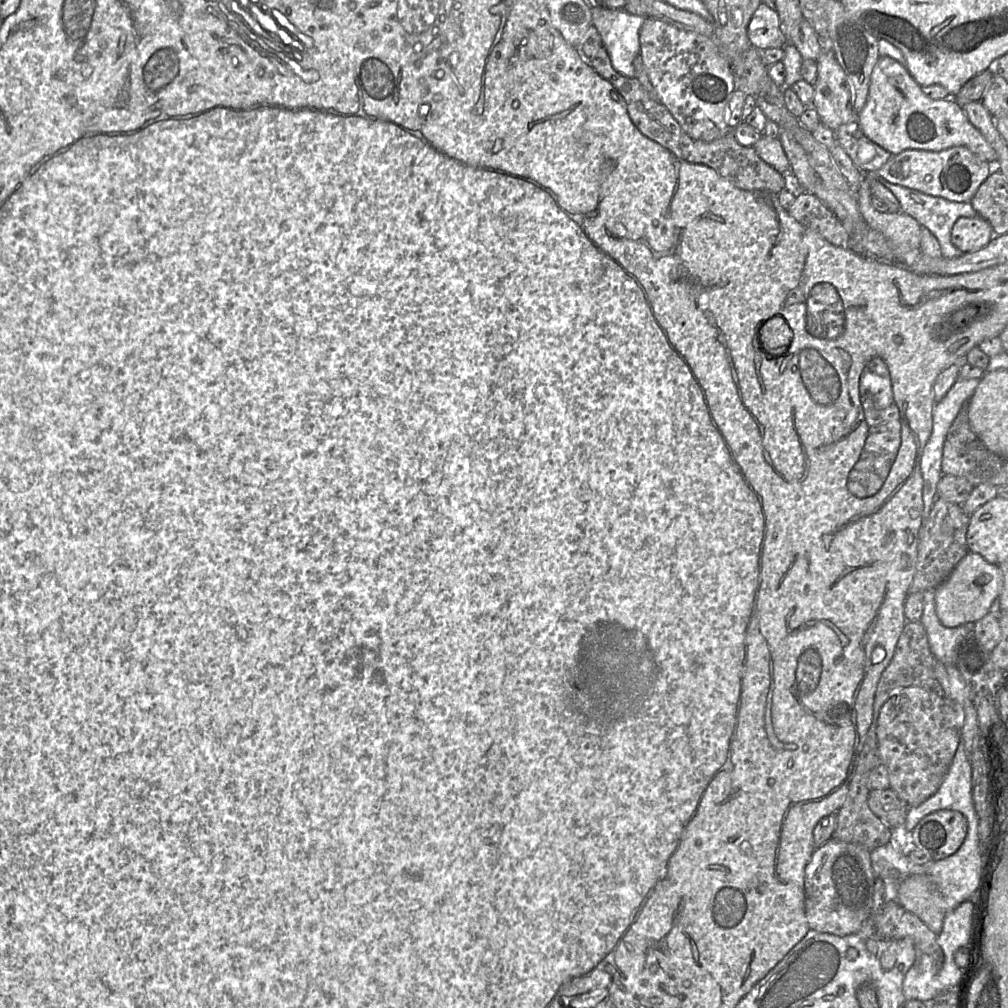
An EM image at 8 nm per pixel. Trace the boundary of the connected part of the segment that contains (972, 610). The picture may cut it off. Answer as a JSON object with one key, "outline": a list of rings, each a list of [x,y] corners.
{"outline":[[[969,551],[947,579],[935,589],[935,609],[939,621],[948,628],[974,624],[989,613],[993,601],[1001,594],[1002,586],[1003,576],[999,566]]]}

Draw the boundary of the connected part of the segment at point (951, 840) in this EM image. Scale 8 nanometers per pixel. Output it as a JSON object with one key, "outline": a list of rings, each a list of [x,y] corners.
{"outline":[[[941,809],[922,818],[912,831],[914,846],[939,861],[953,855],[962,845],[968,822],[959,811]]]}

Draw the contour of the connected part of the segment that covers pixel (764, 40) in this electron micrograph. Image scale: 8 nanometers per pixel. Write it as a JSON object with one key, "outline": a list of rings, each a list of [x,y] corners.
{"outline":[[[761,3],[754,11],[747,32],[752,45],[760,51],[786,45],[777,11],[765,3]]]}

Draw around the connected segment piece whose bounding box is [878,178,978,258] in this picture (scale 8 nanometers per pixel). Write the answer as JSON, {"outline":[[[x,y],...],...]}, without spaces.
{"outline":[[[880,178],[878,181],[883,186],[888,188],[897,198],[901,212],[914,218],[921,225],[921,227],[926,227],[930,230],[939,242],[942,257],[954,258],[963,253],[952,244],[951,229],[958,218],[975,217],[978,215],[970,202],[956,202],[939,196],[928,195],[915,189],[890,183],[884,178]]]}

